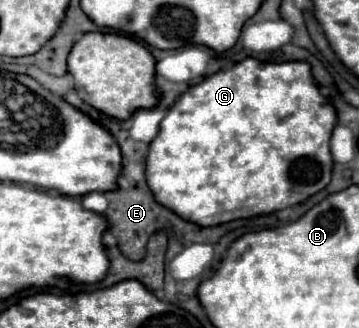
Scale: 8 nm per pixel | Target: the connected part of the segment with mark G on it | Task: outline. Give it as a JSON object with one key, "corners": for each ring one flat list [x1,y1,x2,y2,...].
{"corners":[[247,57,241,63,233,65,231,69,223,69,223,71,203,79,201,83,193,85,169,109,167,117,161,121,159,135,149,145,147,183,149,183,151,191,155,193,157,203,165,205,167,209,177,213,179,217,183,217,187,221,193,221,193,223,197,223,201,227,213,227,213,225,223,225,223,223,229,223,229,221,235,221,235,219,253,219,253,217,259,217,259,215,269,215,269,213,287,209,291,205,303,203,305,199,309,199,311,195,319,193,321,189,325,189,329,185,331,171,333,171,333,165,335,165,335,161,331,157,329,141,331,141,331,133,333,133,335,123,337,123,335,107,331,105,331,101,327,97,323,97,319,93,319,87,315,85,309,63,305,63,305,61,263,63,263,61,257,61,253,57]]}

